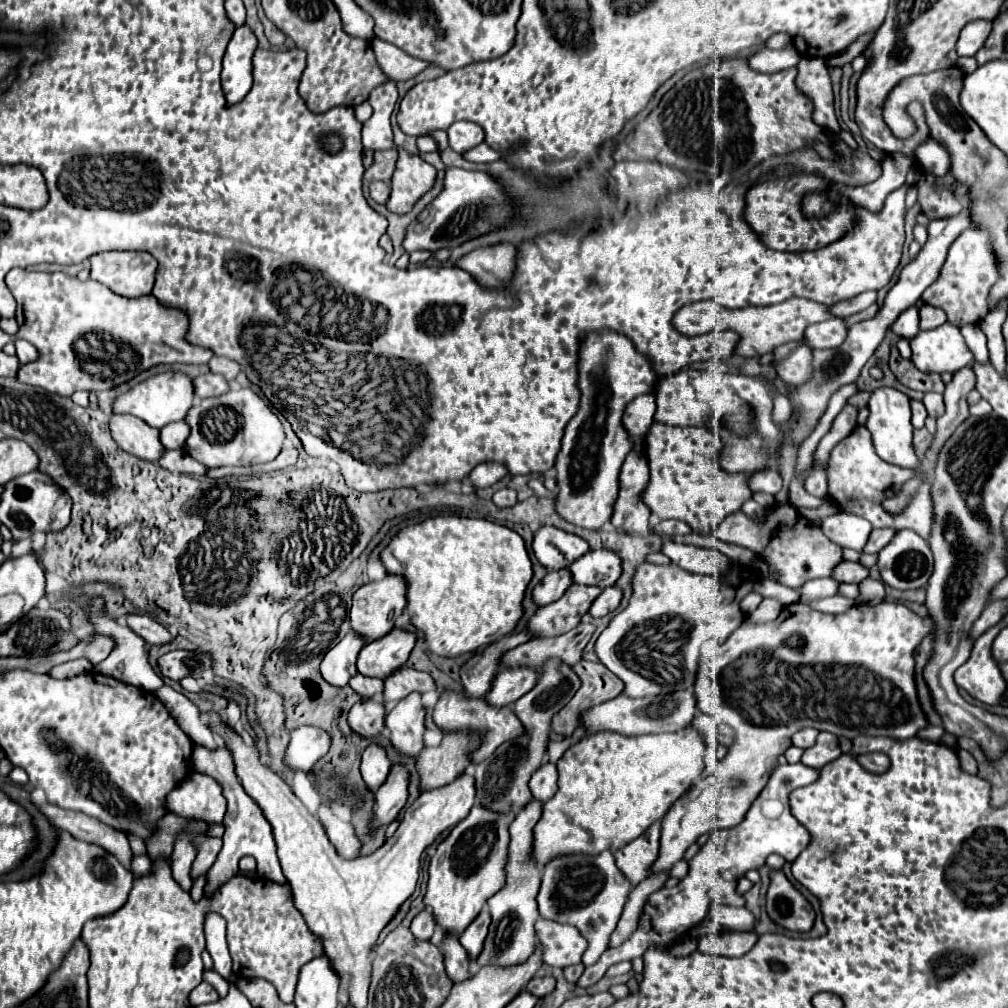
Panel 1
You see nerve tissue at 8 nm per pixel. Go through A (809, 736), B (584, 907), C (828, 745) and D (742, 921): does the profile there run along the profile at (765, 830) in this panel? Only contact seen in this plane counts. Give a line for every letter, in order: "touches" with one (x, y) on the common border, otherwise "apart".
A: touches (797, 746)
B: touches (598, 958)
C: touches (806, 764)
D: touches (723, 904)

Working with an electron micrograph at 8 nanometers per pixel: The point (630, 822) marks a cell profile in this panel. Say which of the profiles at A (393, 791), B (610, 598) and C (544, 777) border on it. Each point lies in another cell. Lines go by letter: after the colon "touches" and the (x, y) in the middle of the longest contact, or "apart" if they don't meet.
A: apart
B: apart
C: touches (556, 784)

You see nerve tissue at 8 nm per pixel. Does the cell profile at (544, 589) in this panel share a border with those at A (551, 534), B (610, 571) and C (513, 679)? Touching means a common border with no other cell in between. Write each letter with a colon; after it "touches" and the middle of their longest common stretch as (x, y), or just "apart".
A: touches (559, 568)
B: touches (572, 575)
C: apart

